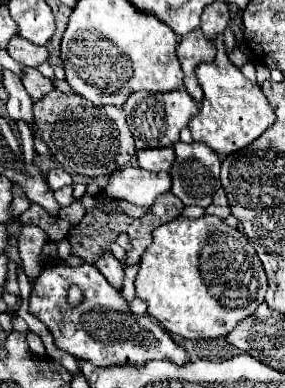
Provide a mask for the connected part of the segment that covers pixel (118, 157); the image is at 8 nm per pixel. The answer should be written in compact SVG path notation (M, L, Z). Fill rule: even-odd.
M54 89L42 101L34 103L34 117L36 117L38 135L48 143L54 159L62 167L128 165L136 155L134 139L128 129L122 107L94 105L80 95L68 95L62 93L60 89Z

